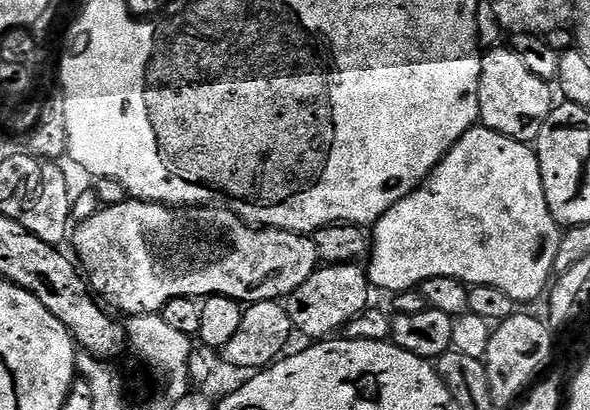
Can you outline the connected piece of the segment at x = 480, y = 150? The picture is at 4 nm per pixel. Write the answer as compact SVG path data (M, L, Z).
M476 125L470 127L457 142L449 149L449 153L440 163L431 170L430 175L423 180L423 186L412 195L406 195L393 209L386 213L373 224L373 234L369 239L369 260L371 264L366 264L365 270L372 288L380 287L383 291L390 293L400 293L413 291L422 288L425 281L433 277L453 277L468 285L493 285L493 289L502 289L509 293L509 297L515 299L516 304L531 303L534 299L541 300L552 282L554 271L554 261L557 260L558 245L561 238L561 225L549 213L549 205L545 201L545 189L541 181L541 169L539 159L535 156L534 150L528 144L521 141L513 141L493 129Z

